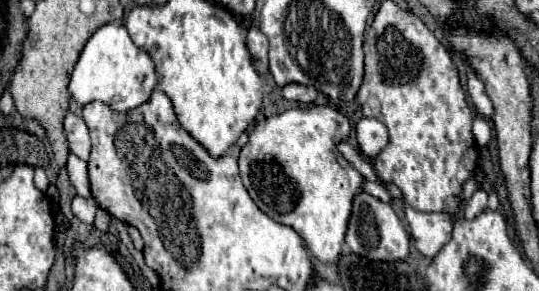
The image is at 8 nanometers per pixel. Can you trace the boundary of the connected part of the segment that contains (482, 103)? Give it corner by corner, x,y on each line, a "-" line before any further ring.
471,71
469,73
469,83
467,83
467,91
469,91
469,97
471,97
471,103
475,105
477,113
481,117
485,117
487,121
493,117
493,105
489,101
489,97
485,95
485,89
483,89
483,83
477,79
477,75

